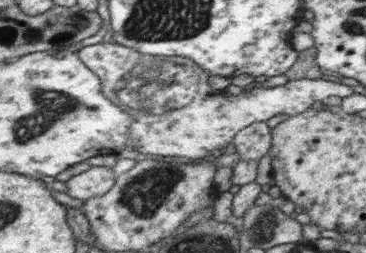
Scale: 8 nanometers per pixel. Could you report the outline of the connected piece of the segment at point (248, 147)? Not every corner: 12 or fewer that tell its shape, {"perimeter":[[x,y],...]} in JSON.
{"perimeter":[[254,122],[233,140],[240,160],[259,160],[271,150],[271,128]]}

